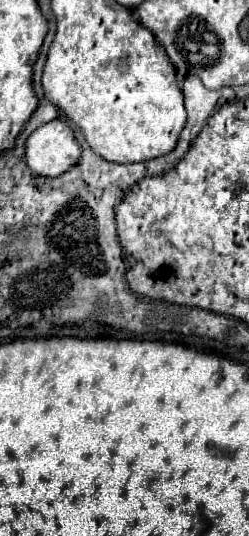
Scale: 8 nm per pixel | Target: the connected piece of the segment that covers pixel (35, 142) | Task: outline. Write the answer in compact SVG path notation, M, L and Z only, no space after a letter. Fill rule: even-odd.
M52 120L36 128L24 144L24 160L32 174L60 176L78 160L80 146L68 124Z

